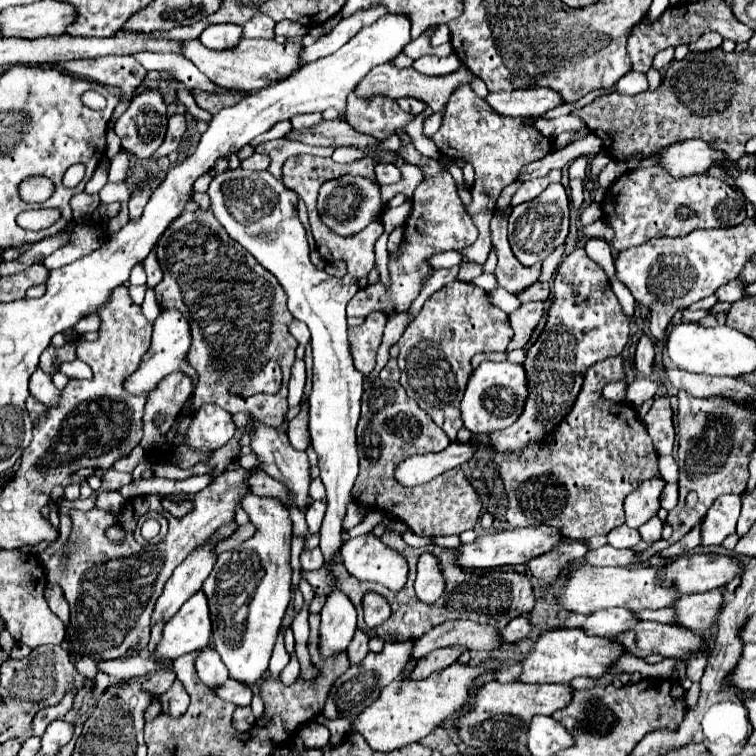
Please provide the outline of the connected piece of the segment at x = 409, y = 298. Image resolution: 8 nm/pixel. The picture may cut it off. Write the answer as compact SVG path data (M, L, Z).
M439 172L423 180L413 194L413 210L405 222L401 256L389 260L391 290L385 290L381 282L359 290L357 296L353 296L353 300L347 304L347 316L369 316L371 312L377 310L387 316L395 312L407 312L421 290L423 278L433 272L433 268L427 264L427 258L437 252L467 248L473 244L475 236L477 236L477 228L473 226L473 220L469 218L463 202L459 200L455 180L451 178L451 174Z

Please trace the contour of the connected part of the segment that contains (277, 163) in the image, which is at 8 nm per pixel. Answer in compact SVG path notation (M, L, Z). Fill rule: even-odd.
M279 138L279 140L269 140L269 142L257 144L255 152L273 154L273 176L281 178L281 166L287 160L287 156L293 156L293 154L315 154L315 148L313 146L305 146L301 142L291 142L291 140Z

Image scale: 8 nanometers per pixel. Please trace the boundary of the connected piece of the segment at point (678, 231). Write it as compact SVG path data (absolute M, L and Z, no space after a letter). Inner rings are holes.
M637 168L617 178L603 200L603 214L615 230L613 248L619 252L651 238L687 236L697 228L729 228L745 220L745 200L719 178L693 176L675 180L663 168Z

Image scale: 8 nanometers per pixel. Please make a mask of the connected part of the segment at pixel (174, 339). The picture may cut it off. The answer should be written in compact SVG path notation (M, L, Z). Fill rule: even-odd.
M161 310L159 318L153 322L153 342L151 348L147 350L147 354L143 356L143 362L139 366L139 370L135 374L131 374L125 382L127 392L131 394L149 394L161 380L163 376L171 374L171 372L186 372L193 380L192 395L196 390L198 376L196 370L185 360L185 354L191 346L191 328L185 320L185 316L177 310Z

